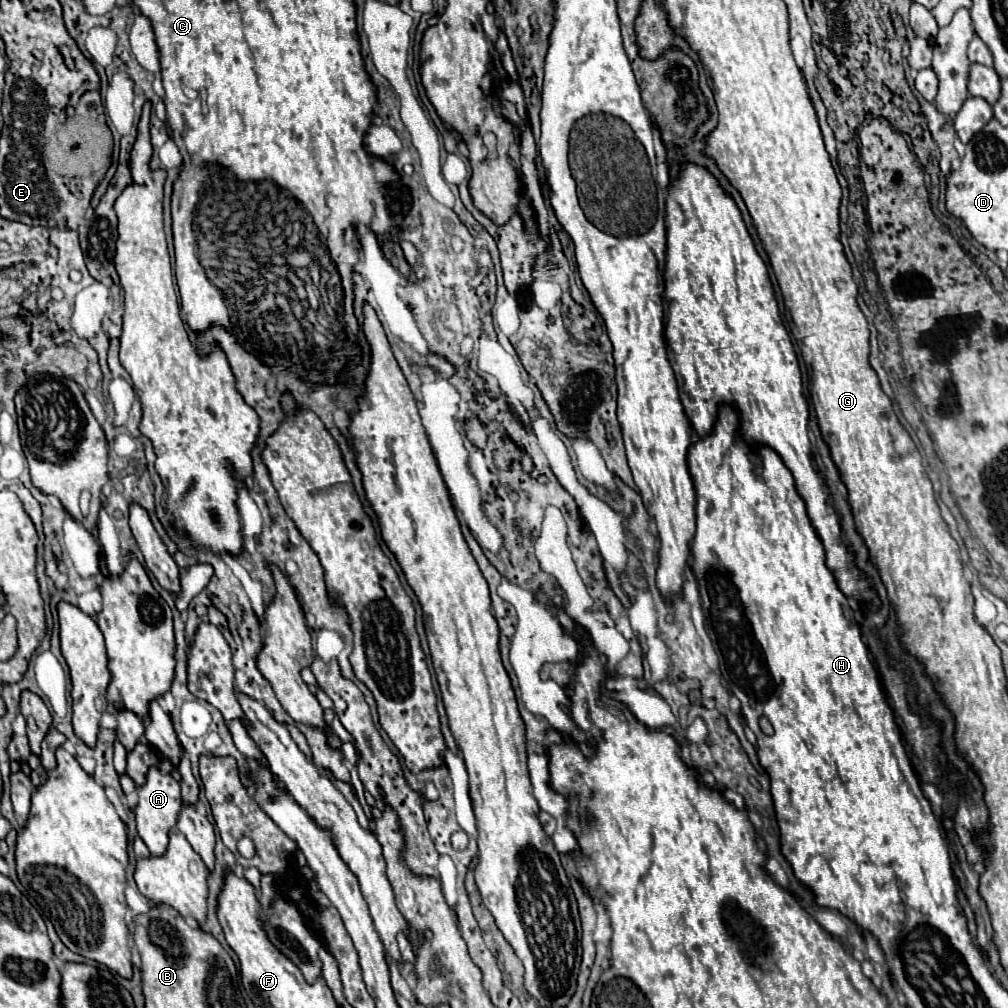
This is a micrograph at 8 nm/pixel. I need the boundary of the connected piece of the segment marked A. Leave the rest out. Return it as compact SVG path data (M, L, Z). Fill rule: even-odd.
M152 766L146 772L146 782L142 786L138 786L136 792L138 792L138 806L134 810L134 816L136 816L138 834L144 840L144 844L150 848L150 852L156 854L156 856L160 856L166 850L168 832L174 828L176 818L178 818L178 812L182 808L180 784L170 774L164 774L160 768Z

